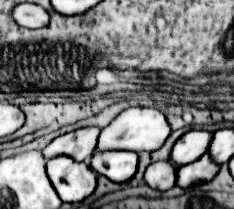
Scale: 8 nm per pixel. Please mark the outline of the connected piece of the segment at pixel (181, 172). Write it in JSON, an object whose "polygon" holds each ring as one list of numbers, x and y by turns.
{"polygon":[[204,154,196,162,186,164,186,166,180,166,176,170,176,186,190,188,194,184,208,182,208,180,212,180,216,176,216,172,218,172,218,164,212,164,210,156]]}

